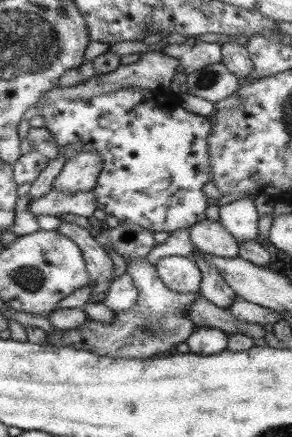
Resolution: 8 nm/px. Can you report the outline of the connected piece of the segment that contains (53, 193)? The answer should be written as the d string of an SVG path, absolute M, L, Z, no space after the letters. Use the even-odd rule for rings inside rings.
M55 188L28 201L27 211L37 215L54 215L59 217L64 213L72 213L79 217L91 217L96 209L96 199L92 191L77 191L75 193L61 193Z

